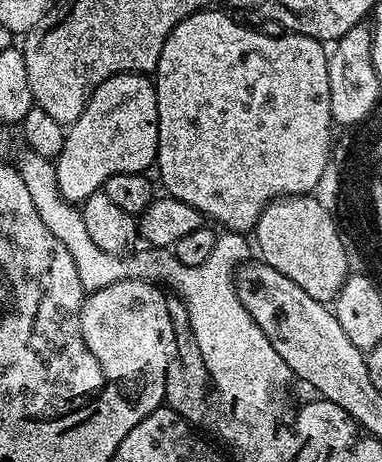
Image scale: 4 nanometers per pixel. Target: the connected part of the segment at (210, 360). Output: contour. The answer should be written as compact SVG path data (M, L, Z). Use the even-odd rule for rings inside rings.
M26 150L16 160L20 178L24 178L24 186L28 186L28 194L32 194L32 202L36 205L36 214L40 214L44 226L64 242L68 254L72 254L72 262L76 262L76 274L80 274L80 286L83 293L89 294L104 286L112 286L112 282L121 280L148 280L163 282L167 280L175 288L177 299L183 300L188 310L188 318L192 322L192 334L196 334L196 346L200 346L200 354L204 354L204 366L208 366L208 374L218 389L223 401L234 403L238 412L246 412L249 408L266 408L274 400L274 395L292 380L289 366L276 354L276 346L268 342L264 330L256 326L252 314L244 310L238 292L234 289L234 273L236 266L241 266L251 259L252 244L241 232L223 231L216 242L216 250L200 266L184 266L175 258L173 251L165 248L147 247L146 252L131 251L118 255L100 250L91 238L81 220L81 211L68 200L63 200L58 189L58 179L54 169L55 161L40 158L40 154Z

